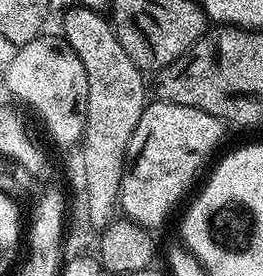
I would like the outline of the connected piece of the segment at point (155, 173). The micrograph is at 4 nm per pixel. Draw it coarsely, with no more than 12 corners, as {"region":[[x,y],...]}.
{"region":[[144,105],[119,209],[158,230],[223,137],[197,107]]}

